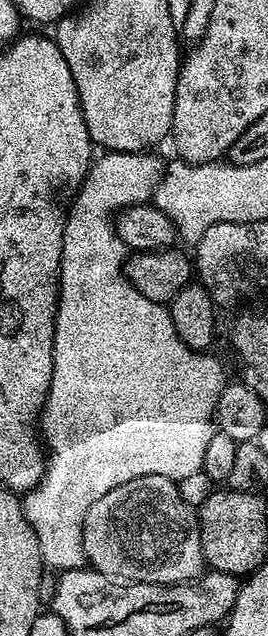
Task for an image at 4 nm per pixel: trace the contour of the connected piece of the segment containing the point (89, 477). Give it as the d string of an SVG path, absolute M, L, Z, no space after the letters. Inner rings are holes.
M106 151L90 164L91 169L98 171L98 263L106 263L106 267L98 267L98 283L90 283L90 279L82 279L82 275L74 275L74 271L82 271L82 267L74 267L74 263L90 263L90 259L94 259L94 207L78 207L78 211L72 211L78 215L78 223L64 225L52 381L40 412L40 439L48 452L46 471L38 486L25 492L22 499L22 512L36 533L36 541L40 541L42 562L54 573L76 571L87 566L82 526L86 511L100 497L126 481L150 474L175 481L192 477L192 473L202 469L208 441L212 441L216 434L216 401L228 382L228 376L222 372L221 361L214 353L194 351L184 345L176 333L169 310L163 304L126 307L126 299L122 299L128 248L124 241L120 241L114 220L124 208L149 203L155 198L164 163L152 154ZM110 267L118 267L118 275L114 275Z

